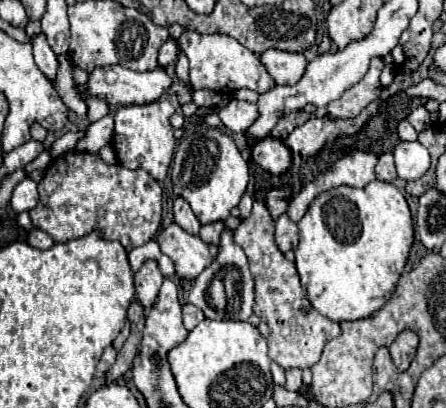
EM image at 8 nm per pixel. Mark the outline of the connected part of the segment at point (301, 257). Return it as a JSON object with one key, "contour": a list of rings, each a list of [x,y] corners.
{"contour":[[[371,181],[363,189],[337,187],[313,199],[305,217],[299,221],[299,245],[295,249],[295,265],[301,277],[301,287],[309,303],[331,321],[355,321],[373,315],[385,301],[391,299],[395,283],[405,269],[413,245],[413,219],[401,191],[385,181]]]}

